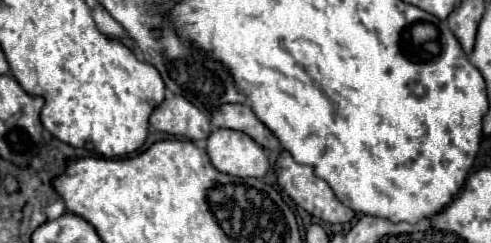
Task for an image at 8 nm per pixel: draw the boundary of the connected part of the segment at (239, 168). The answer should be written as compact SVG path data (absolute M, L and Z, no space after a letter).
M216 129L206 139L210 163L234 177L264 177L268 173L266 151L246 133L234 129Z

